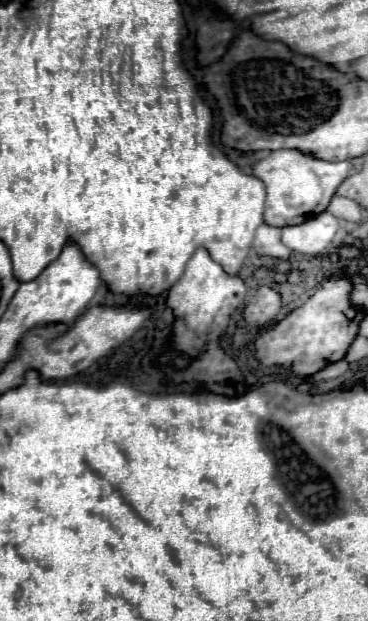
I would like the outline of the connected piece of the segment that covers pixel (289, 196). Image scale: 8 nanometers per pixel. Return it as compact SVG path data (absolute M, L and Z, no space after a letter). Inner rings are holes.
M279 149L269 157L257 161L253 173L267 187L265 223L273 227L297 225L323 213L341 181L345 181L345 177L349 175L351 167L351 161L319 161L317 157L311 157L309 153L297 149Z

